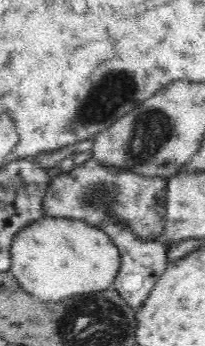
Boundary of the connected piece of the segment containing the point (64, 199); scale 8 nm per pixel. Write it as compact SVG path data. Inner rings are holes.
M92 157L52 179L43 208L48 217L82 220L84 224L100 229L109 220L107 217L114 217L118 220L117 225L130 228L140 241L152 242L152 229L164 229L168 180L169 177L146 177L128 169L104 165Z

